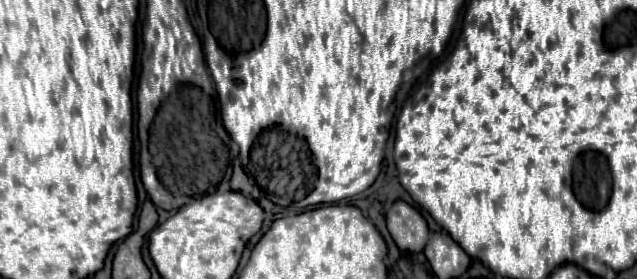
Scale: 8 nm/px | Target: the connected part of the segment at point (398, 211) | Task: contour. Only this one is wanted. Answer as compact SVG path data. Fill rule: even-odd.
M397 200L389 208L385 222L387 222L387 230L389 230L389 234L395 240L399 250L421 252L425 248L427 238L429 238L427 222L419 214L419 210L415 210L407 202Z

